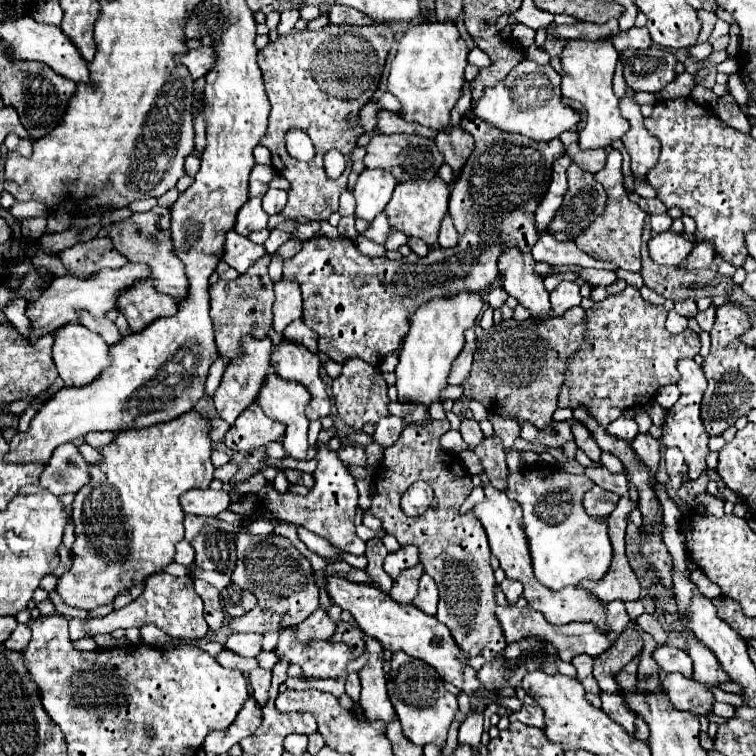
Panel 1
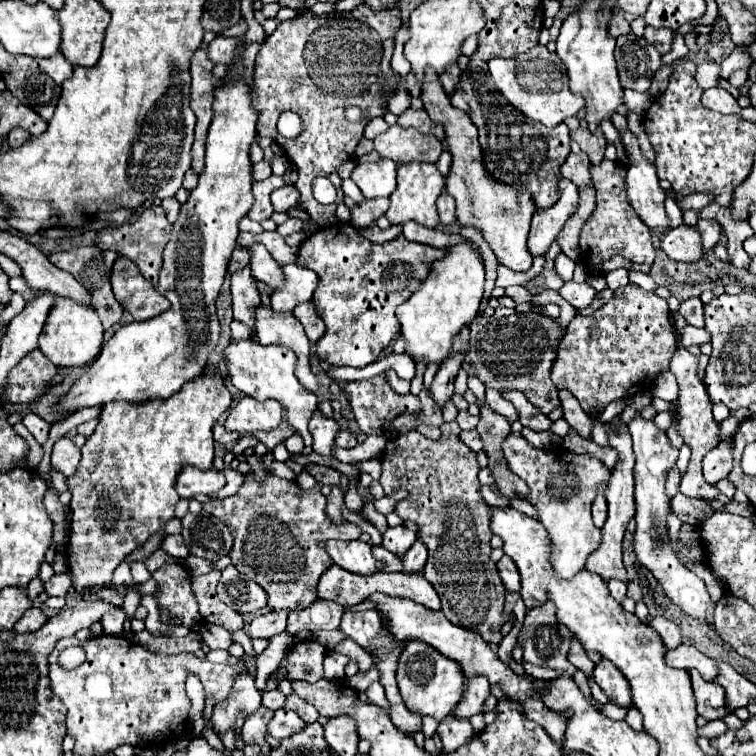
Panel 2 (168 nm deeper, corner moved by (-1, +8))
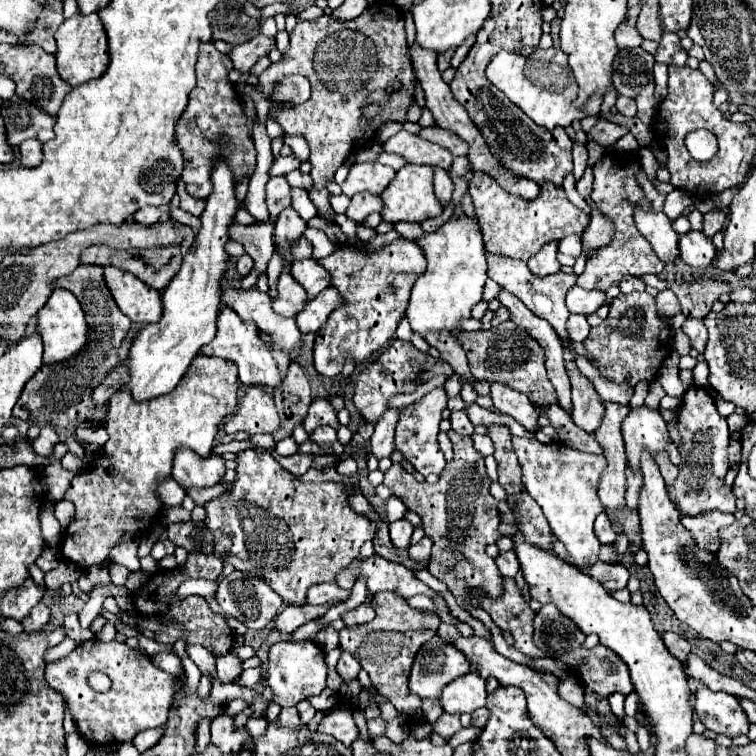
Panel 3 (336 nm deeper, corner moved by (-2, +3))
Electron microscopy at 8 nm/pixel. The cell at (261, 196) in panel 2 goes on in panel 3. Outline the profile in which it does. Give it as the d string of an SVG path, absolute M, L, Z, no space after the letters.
M270 177L266 185L266 203L272 219L292 205L292 187L288 185L286 177Z

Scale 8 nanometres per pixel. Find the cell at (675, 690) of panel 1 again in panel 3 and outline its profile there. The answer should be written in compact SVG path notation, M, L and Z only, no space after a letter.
M700 687L696 691L696 715L706 725L706 729L738 737L746 735L750 729L750 721L740 705L740 701L728 693L714 693L706 687Z

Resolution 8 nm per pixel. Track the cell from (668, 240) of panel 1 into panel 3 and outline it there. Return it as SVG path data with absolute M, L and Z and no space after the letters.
M690 231L680 237L680 259L692 267L708 267L718 255L710 237L702 231Z

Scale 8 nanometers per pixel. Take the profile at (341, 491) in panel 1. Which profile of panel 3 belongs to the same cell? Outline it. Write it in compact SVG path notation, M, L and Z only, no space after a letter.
M314 399L312 403L310 403L310 409L308 409L308 415L306 415L306 419L304 419L304 429L308 431L308 433L312 433L312 429L316 429L318 425L324 425L324 423L328 423L328 425L332 425L332 427L336 427L338 429L338 417L336 417L336 411L334 411L334 407L330 405L330 401L328 399Z

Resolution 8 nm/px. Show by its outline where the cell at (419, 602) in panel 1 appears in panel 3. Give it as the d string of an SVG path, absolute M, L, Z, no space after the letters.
M320 583L312 585L306 593L306 603L312 605L324 605L328 601L346 601L350 597L350 591L340 589L336 583Z

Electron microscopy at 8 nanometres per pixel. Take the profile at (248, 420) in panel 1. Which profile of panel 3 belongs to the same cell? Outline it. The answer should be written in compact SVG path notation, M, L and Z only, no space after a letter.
M246 387L246 393L238 403L238 411L224 423L226 433L246 431L250 435L274 433L278 427L280 419L274 397L268 395L262 387Z

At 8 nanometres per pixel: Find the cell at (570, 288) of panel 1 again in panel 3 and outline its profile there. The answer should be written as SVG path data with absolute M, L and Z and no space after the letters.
M572 287L566 295L566 305L568 305L570 313L590 315L598 307L602 307L604 303L606 303L604 291L586 291L586 289L580 289L580 287Z

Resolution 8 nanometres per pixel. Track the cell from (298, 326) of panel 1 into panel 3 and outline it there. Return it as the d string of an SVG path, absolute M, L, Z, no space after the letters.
M328 287L318 293L302 313L298 313L296 323L302 333L316 333L328 319L328 315L344 303L342 295L336 293L336 287Z

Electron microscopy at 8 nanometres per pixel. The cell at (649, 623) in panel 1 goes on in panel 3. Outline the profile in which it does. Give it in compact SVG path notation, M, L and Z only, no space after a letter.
M664 633L662 639L664 639L668 651L670 651L676 659L680 659L682 663L688 659L688 655L690 655L690 643L688 643L684 637L680 637L678 633Z

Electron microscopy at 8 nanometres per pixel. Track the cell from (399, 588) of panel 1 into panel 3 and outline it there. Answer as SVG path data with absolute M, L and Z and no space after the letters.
M424 537L420 543L412 545L408 551L410 551L410 557L414 561L420 561L420 563L426 563L430 559L430 549L432 549L432 541L428 537Z

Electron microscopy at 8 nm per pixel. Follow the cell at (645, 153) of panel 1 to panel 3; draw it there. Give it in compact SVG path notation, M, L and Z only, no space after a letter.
M636 209L634 221L662 263L672 263L678 257L680 235L672 229L672 221L666 217L666 213Z

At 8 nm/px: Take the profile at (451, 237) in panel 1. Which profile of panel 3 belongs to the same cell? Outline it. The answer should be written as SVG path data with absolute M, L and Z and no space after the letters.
M434 167L434 191L436 191L436 197L442 201L442 205L448 205L452 197L452 179L440 167Z

